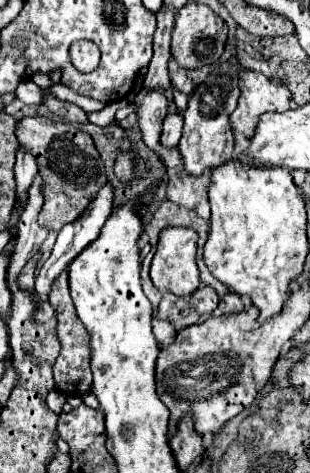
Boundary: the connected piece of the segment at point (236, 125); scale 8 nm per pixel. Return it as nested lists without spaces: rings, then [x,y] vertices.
[[[245,72],[241,76],[241,98],[231,114],[231,126],[245,136],[257,128],[257,118],[265,112],[285,112],[291,108],[291,94],[285,86],[273,84],[261,72]]]

